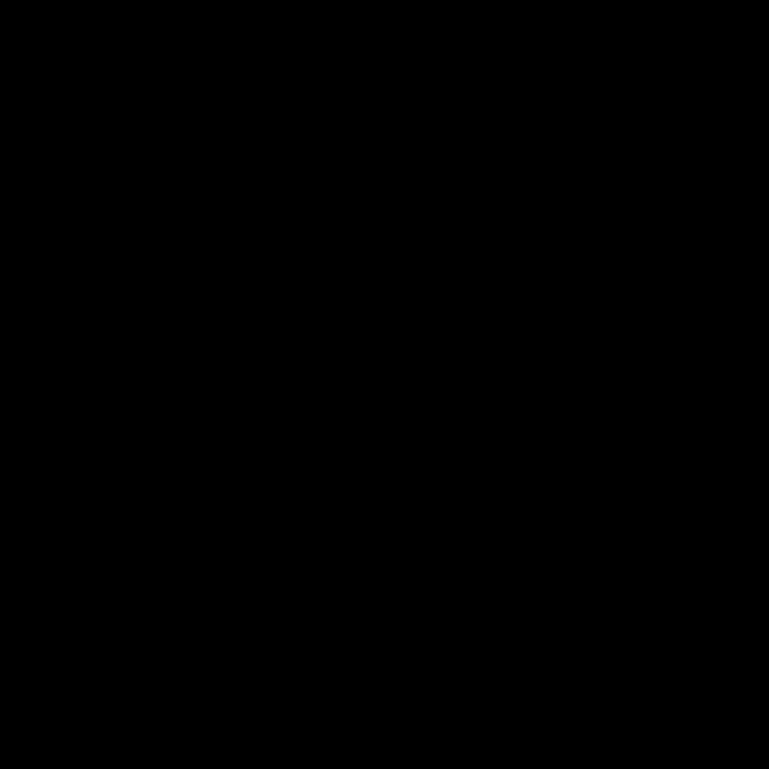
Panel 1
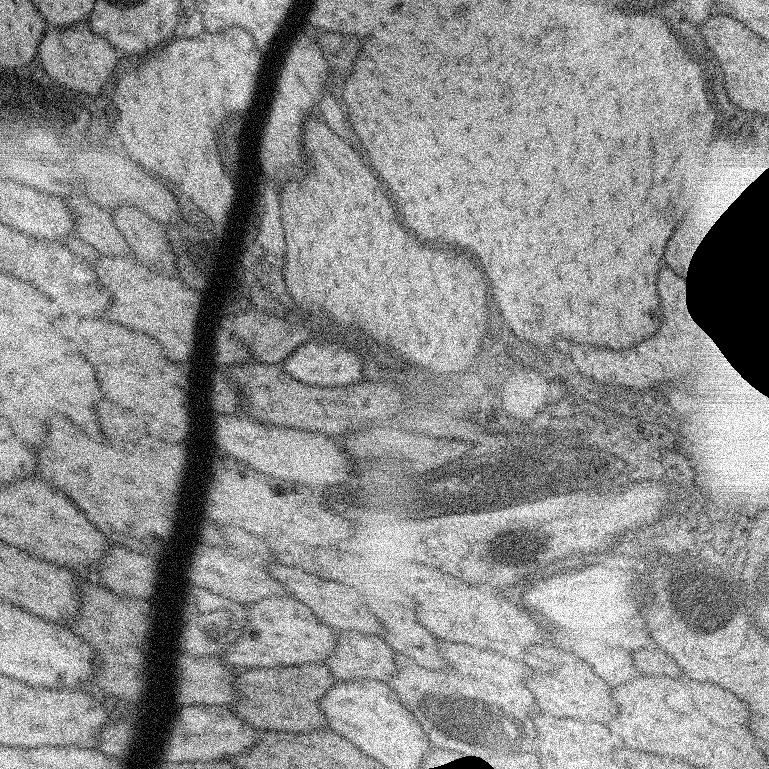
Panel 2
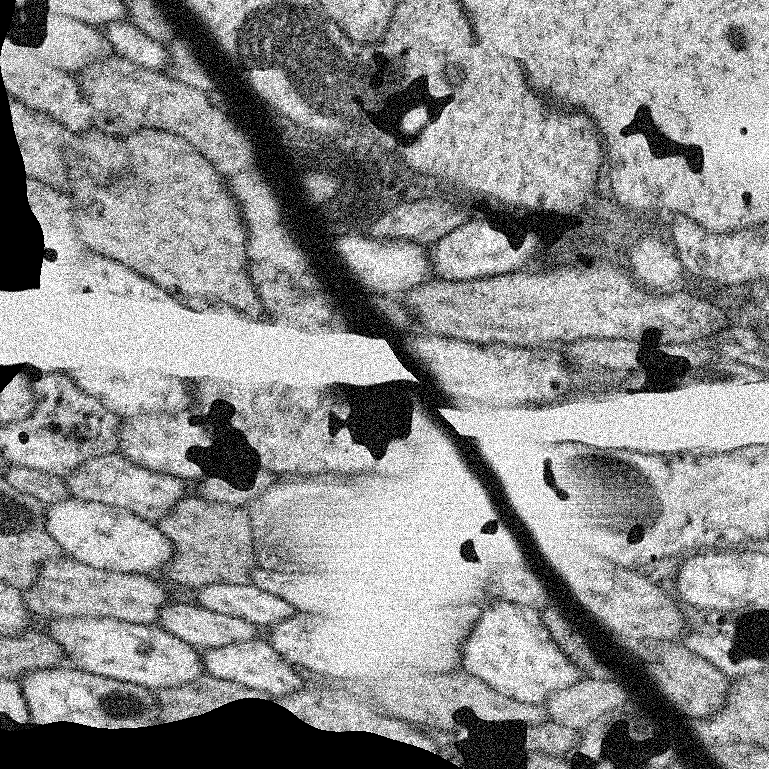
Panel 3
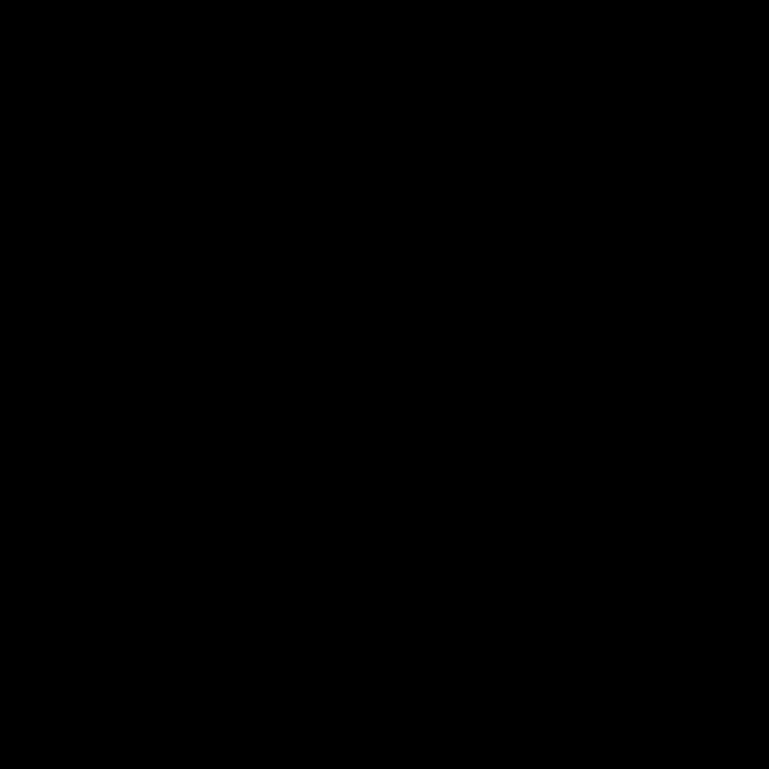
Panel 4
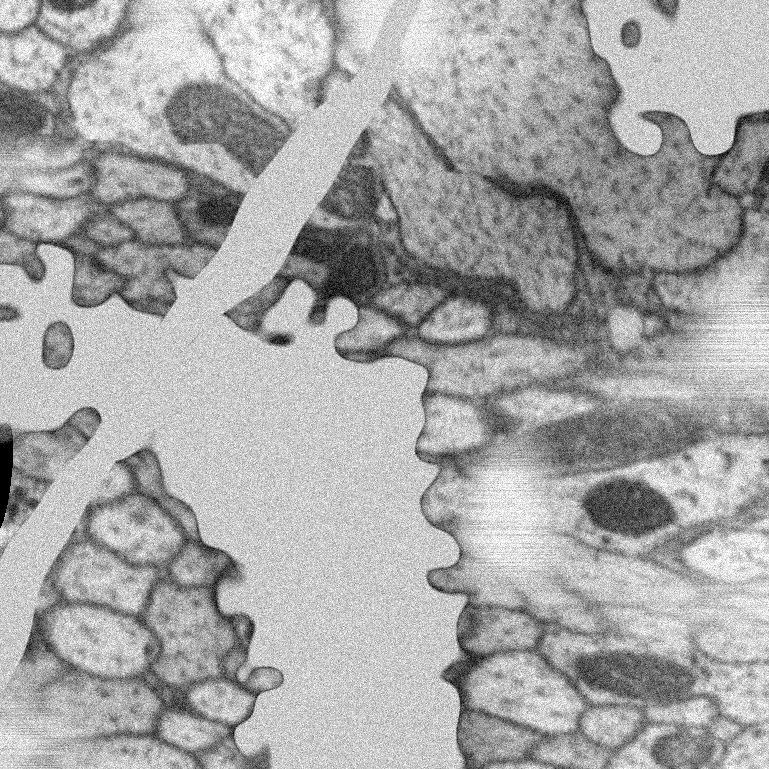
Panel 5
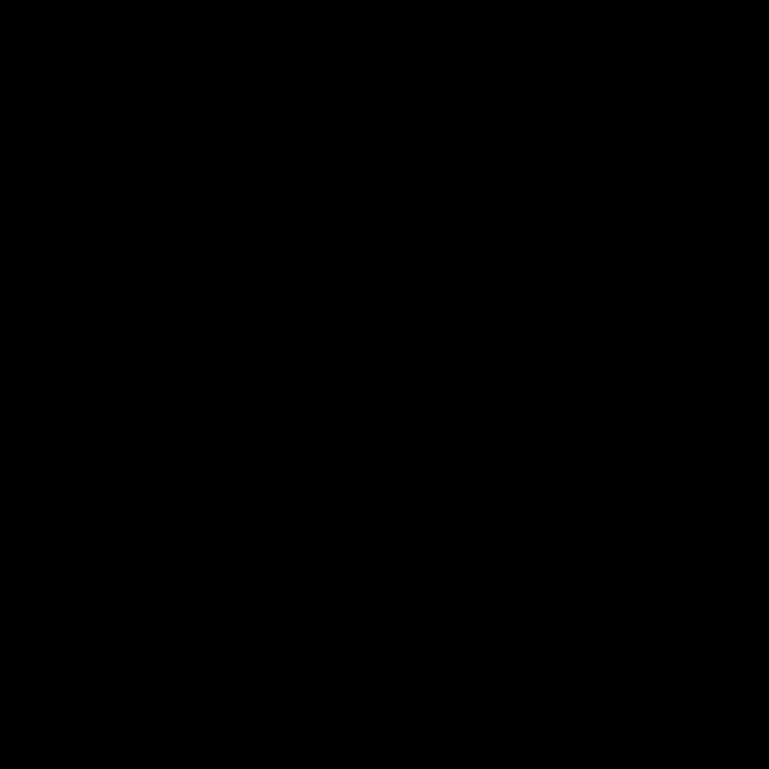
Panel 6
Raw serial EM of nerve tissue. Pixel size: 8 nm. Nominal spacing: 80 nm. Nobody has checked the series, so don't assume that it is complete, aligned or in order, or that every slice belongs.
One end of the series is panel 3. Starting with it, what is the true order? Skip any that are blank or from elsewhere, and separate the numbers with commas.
3, 5, 2

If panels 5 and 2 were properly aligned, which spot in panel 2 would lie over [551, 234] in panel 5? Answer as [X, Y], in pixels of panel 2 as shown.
[457, 281]

